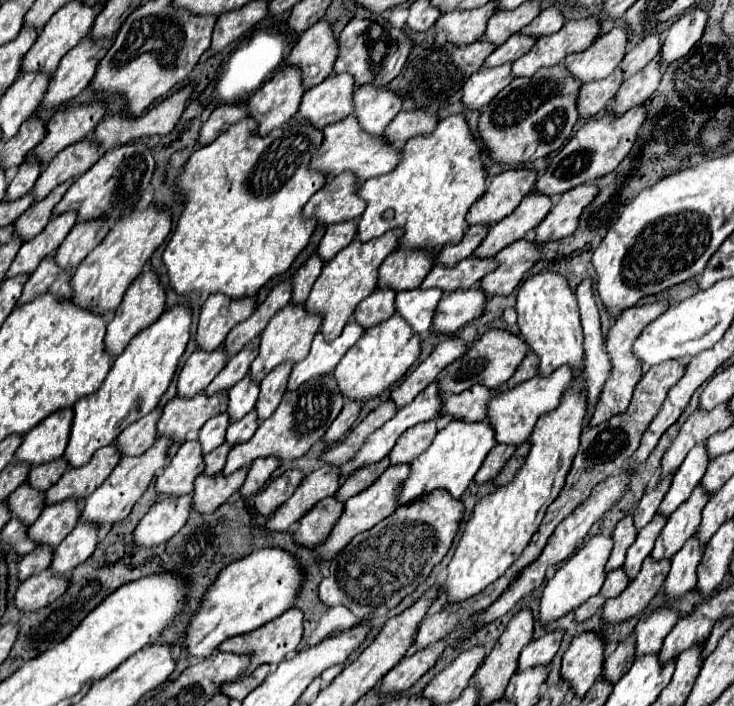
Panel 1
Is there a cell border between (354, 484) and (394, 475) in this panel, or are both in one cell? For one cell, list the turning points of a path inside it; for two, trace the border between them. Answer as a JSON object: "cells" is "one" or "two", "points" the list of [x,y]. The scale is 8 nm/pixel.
{"cells":"two","points":[[344,503],[349,498],[356,496],[365,488],[371,486],[390,465]]}

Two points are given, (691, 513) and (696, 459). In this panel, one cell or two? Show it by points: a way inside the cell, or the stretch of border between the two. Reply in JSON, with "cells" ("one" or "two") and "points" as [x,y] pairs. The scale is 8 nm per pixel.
{"cells":"two","points":[[667,519],[683,502],[689,499],[693,490],[700,485]]}

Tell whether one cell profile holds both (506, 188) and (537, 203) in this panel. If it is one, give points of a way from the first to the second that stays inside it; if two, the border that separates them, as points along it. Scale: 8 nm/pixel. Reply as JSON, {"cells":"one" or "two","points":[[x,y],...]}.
{"cells":"two","points":[[489,227],[494,226],[499,220],[512,214],[513,210],[521,203],[521,200],[532,191]]}

